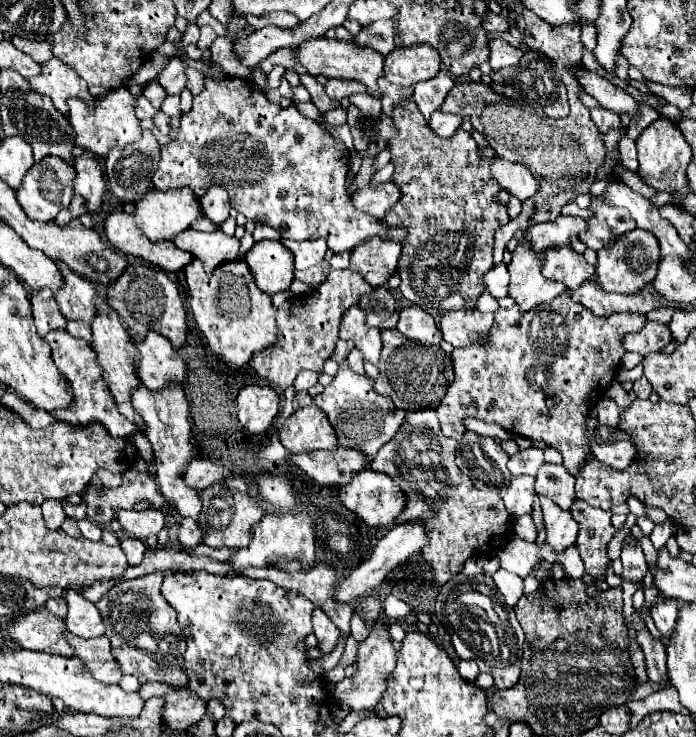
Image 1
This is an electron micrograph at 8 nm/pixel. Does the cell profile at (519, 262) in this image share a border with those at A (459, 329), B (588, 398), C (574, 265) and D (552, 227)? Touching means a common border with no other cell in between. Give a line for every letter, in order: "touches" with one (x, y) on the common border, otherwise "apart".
A: apart
B: touches (539, 304)
C: touches (546, 277)
D: touches (528, 244)

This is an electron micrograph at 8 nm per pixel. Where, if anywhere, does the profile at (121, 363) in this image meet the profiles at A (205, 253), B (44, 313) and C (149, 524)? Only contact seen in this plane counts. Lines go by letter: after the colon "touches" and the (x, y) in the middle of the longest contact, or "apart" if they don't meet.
A: apart
B: apart
C: apart

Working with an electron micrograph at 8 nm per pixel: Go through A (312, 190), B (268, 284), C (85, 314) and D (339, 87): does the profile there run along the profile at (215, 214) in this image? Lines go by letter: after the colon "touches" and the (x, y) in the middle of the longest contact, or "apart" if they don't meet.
A: touches (221, 187)
B: apart
C: apart
D: apart

